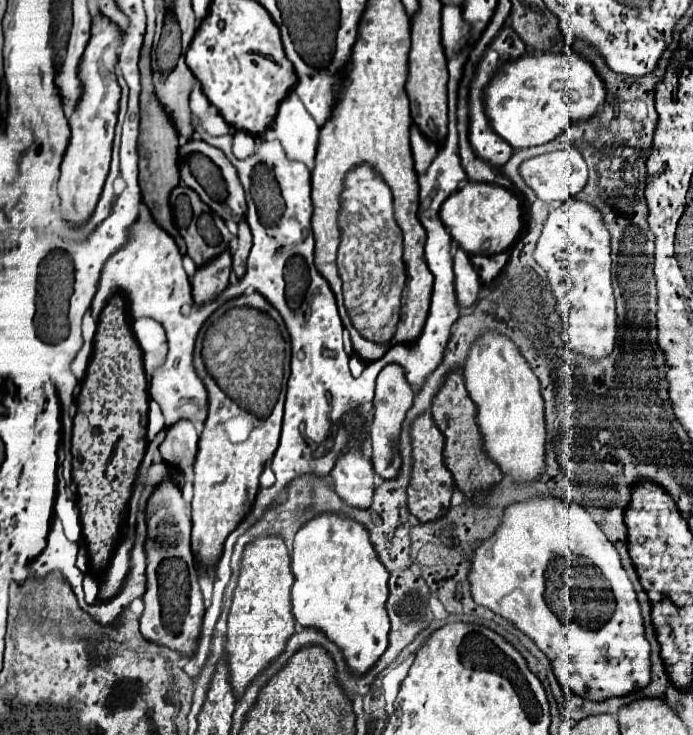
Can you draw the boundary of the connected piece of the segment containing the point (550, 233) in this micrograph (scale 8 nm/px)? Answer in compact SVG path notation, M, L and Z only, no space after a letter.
M569 198L553 210L537 240L533 258L547 272L547 282L563 320L565 350L575 356L601 360L613 352L617 334L615 296L611 288L611 248L601 212L587 202Z

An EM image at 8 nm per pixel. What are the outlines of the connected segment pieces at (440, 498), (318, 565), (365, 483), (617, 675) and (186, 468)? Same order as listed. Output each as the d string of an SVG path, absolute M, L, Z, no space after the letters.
M429 412L419 416L413 422L413 474L411 474L411 484L407 490L407 504L409 512L419 520L419 522L429 522L437 520L437 516L445 516L447 510L451 508L451 496L453 496L453 476L443 464L443 444L445 438L435 426L433 418Z
M321 514L309 520L295 536L293 544L293 616L303 628L315 628L323 632L331 642L339 646L343 652L345 664L355 676L363 676L373 668L373 664L381 658L385 648L389 646L389 618L385 610L385 602L389 596L387 580L389 572L379 562L373 544L369 542L369 532L357 524L355 520L349 520L345 516L337 514Z
M369 442L353 446L347 454L339 456L331 478L335 480L337 496L351 508L367 510L373 502L375 472L369 460Z
M535 498L509 506L503 514L501 528L475 550L469 582L477 604L509 620L535 642L549 658L551 670L569 694L603 702L615 696L627 696L649 684L651 646L643 632L635 590L615 546L585 508L559 498Z
M189 420L177 422L173 428L169 428L167 438L159 448L163 462L177 468L185 478L189 478L197 454L197 442L199 436L195 426Z

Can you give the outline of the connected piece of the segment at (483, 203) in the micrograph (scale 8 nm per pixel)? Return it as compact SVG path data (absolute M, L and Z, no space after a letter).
M467 182L461 190L451 194L441 206L441 222L449 228L451 238L469 254L469 256L495 256L505 252L519 236L523 224L523 212L519 198L495 184L485 182Z

